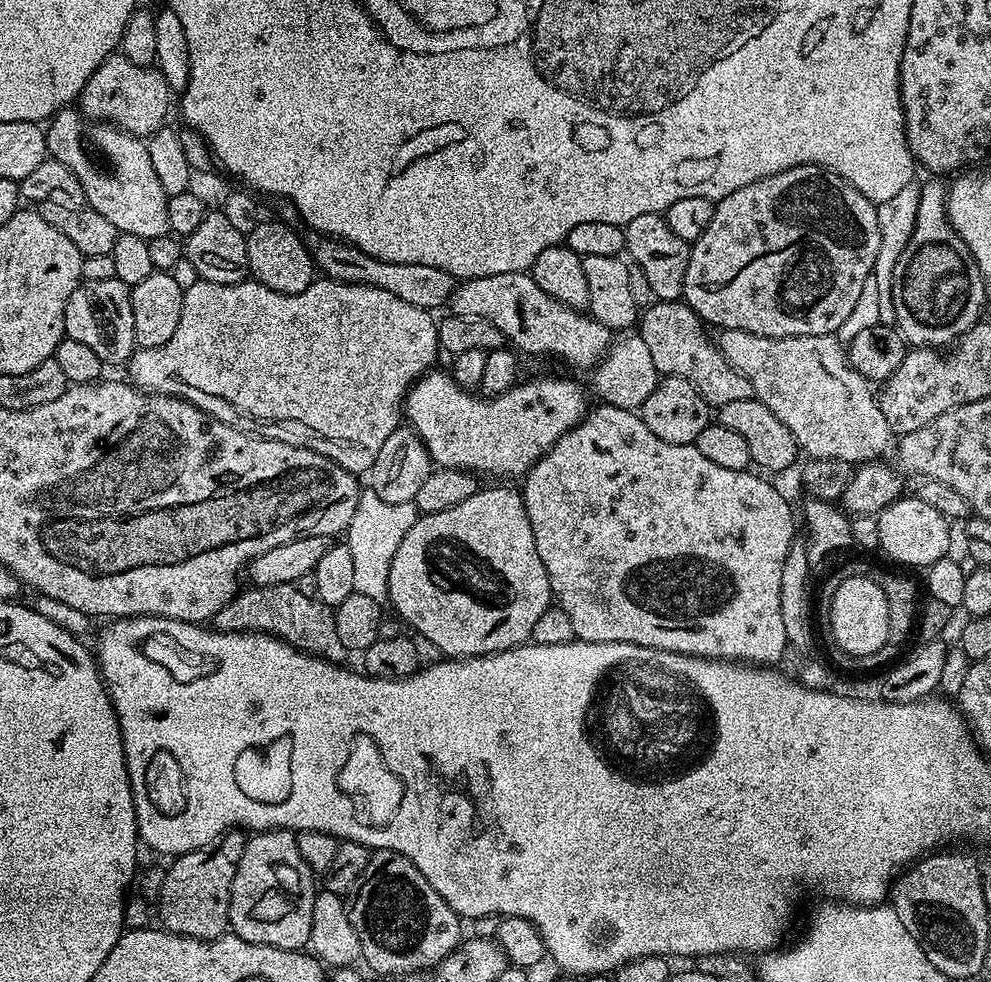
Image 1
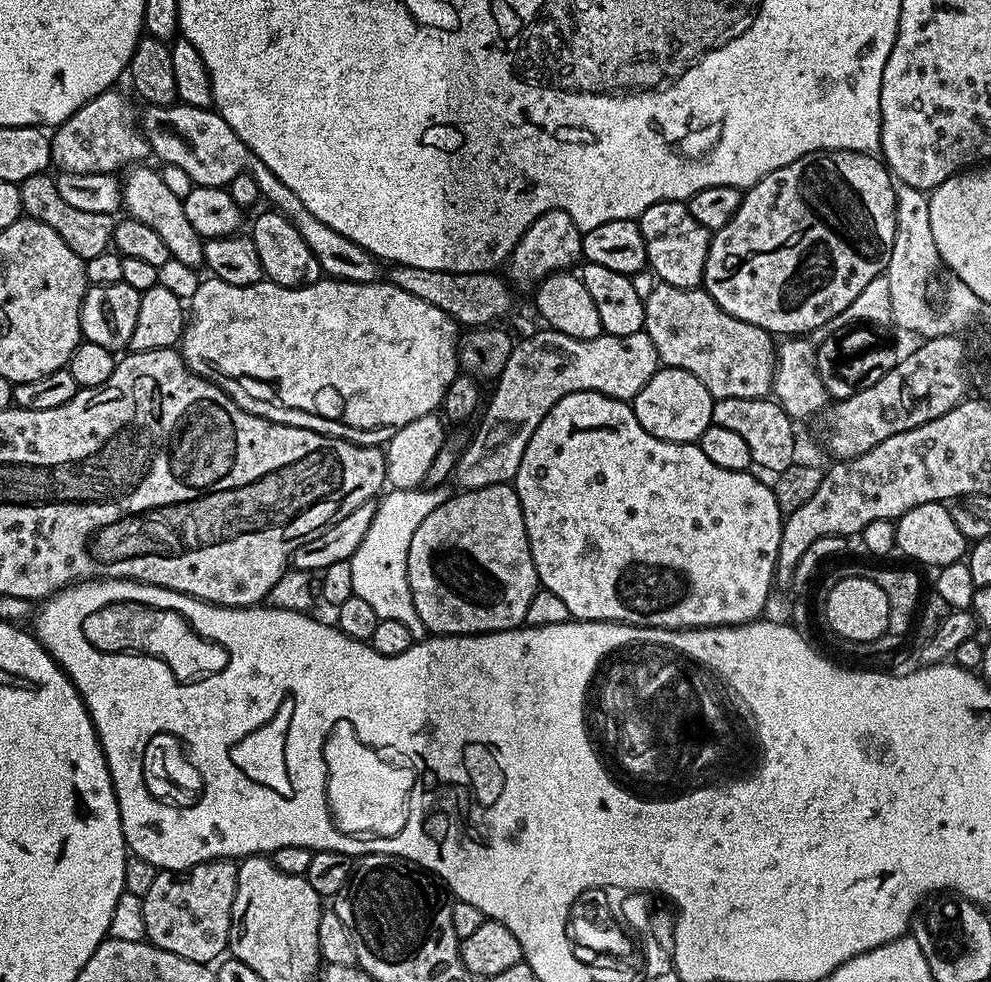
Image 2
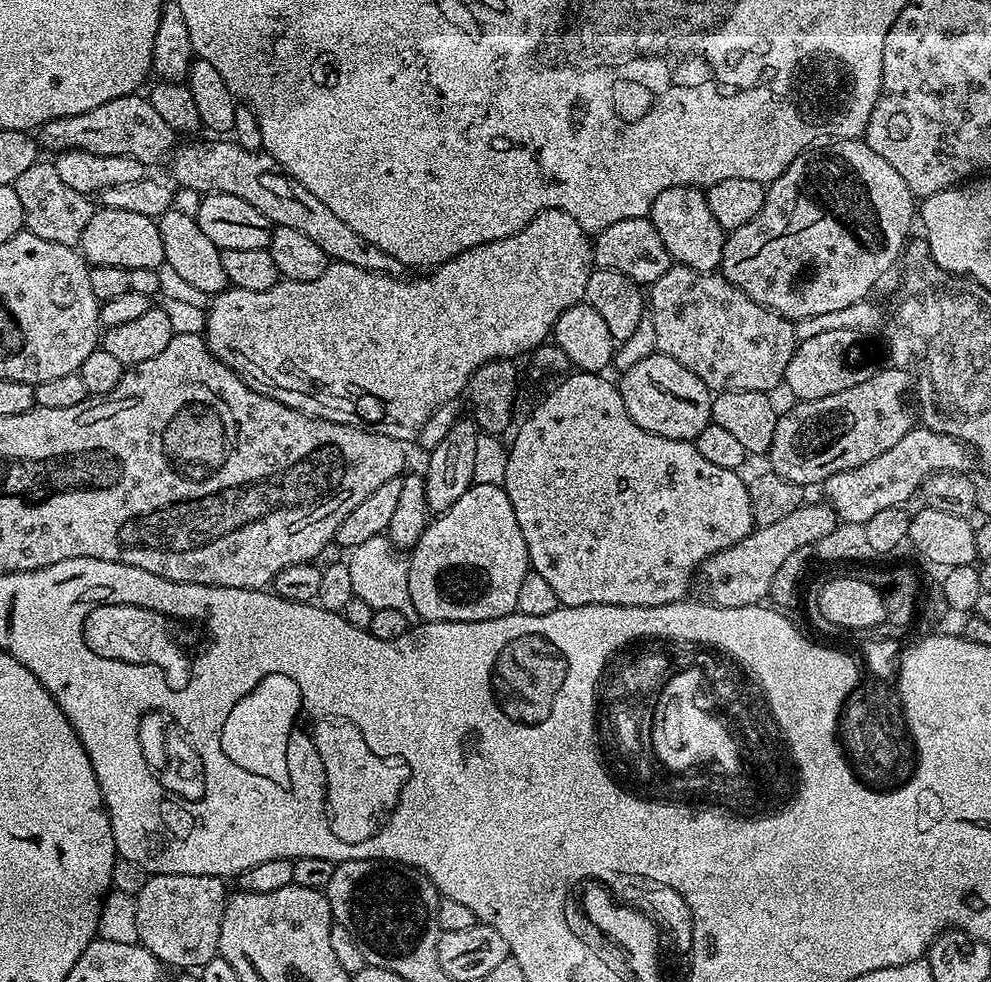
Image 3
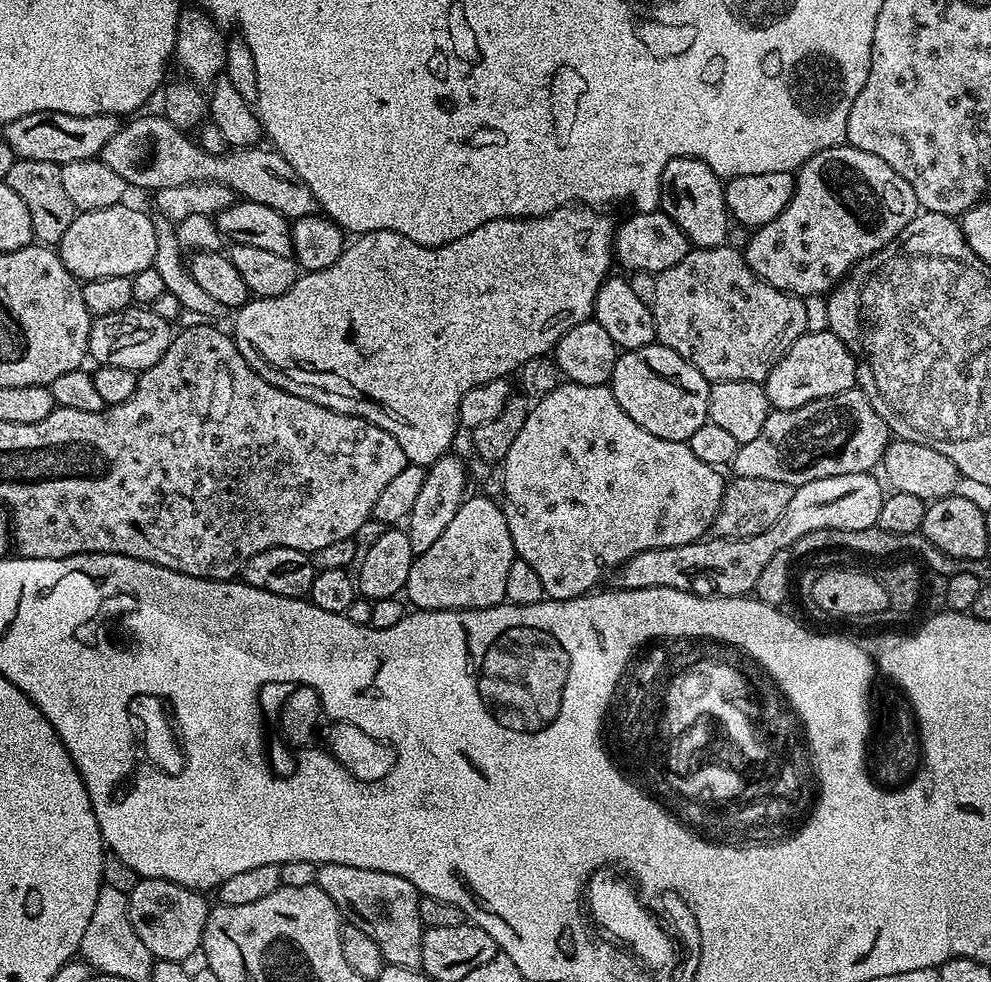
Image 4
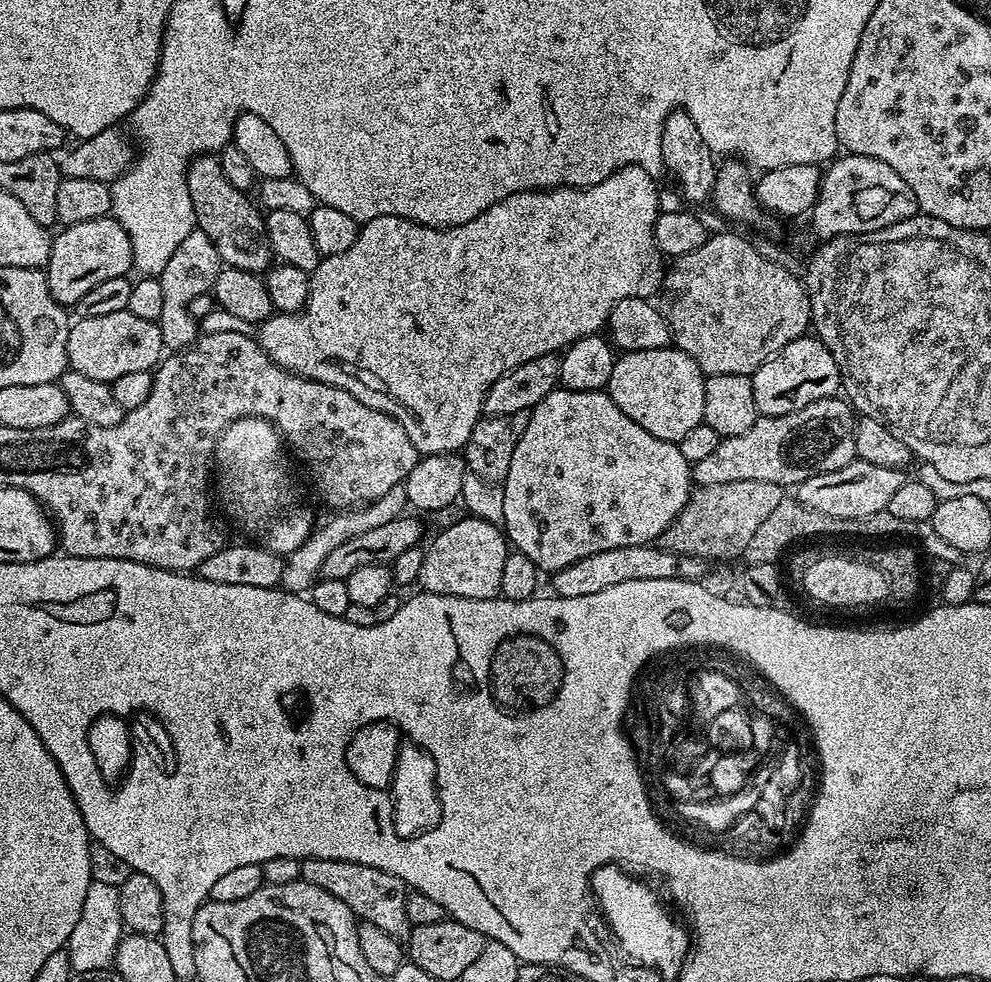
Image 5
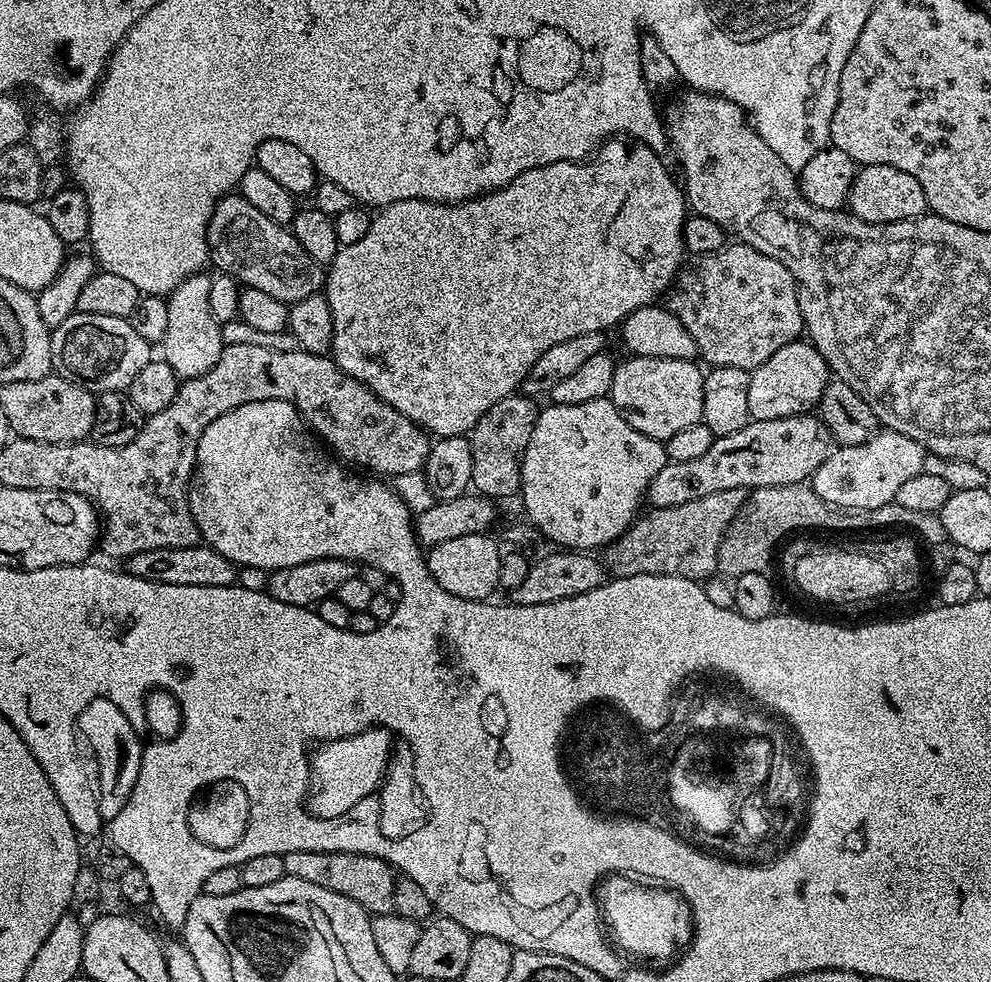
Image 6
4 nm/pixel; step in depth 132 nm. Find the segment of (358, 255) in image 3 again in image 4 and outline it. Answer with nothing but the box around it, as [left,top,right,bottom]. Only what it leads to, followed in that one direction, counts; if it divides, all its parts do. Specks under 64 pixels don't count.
[98,115,317,221]

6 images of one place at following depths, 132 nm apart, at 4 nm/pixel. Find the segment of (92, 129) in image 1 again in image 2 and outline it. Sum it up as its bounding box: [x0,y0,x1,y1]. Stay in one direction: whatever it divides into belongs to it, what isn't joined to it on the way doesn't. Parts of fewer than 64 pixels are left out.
[122,166,204,269]

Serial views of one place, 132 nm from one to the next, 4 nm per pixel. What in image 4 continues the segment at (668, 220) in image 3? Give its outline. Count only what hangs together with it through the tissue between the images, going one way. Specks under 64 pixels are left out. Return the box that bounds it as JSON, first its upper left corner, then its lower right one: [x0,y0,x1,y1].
[660,156,730,248]

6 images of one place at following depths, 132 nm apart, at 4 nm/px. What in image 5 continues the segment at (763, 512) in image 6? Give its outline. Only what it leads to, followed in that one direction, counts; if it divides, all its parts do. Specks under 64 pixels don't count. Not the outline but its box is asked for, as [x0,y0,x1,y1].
[743,498,962,566]

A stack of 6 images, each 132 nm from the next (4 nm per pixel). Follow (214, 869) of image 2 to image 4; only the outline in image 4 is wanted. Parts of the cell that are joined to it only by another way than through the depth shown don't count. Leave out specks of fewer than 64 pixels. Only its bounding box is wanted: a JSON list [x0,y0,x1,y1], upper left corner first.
[128,879,210,961]

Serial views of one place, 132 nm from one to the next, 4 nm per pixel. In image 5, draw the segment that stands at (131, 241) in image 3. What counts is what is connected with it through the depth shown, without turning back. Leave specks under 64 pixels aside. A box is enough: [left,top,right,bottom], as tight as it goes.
[46,215,133,306]

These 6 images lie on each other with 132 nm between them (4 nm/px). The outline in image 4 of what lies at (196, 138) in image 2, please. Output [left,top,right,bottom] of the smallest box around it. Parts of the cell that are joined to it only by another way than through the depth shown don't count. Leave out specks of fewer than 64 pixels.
[2,112,121,165]

